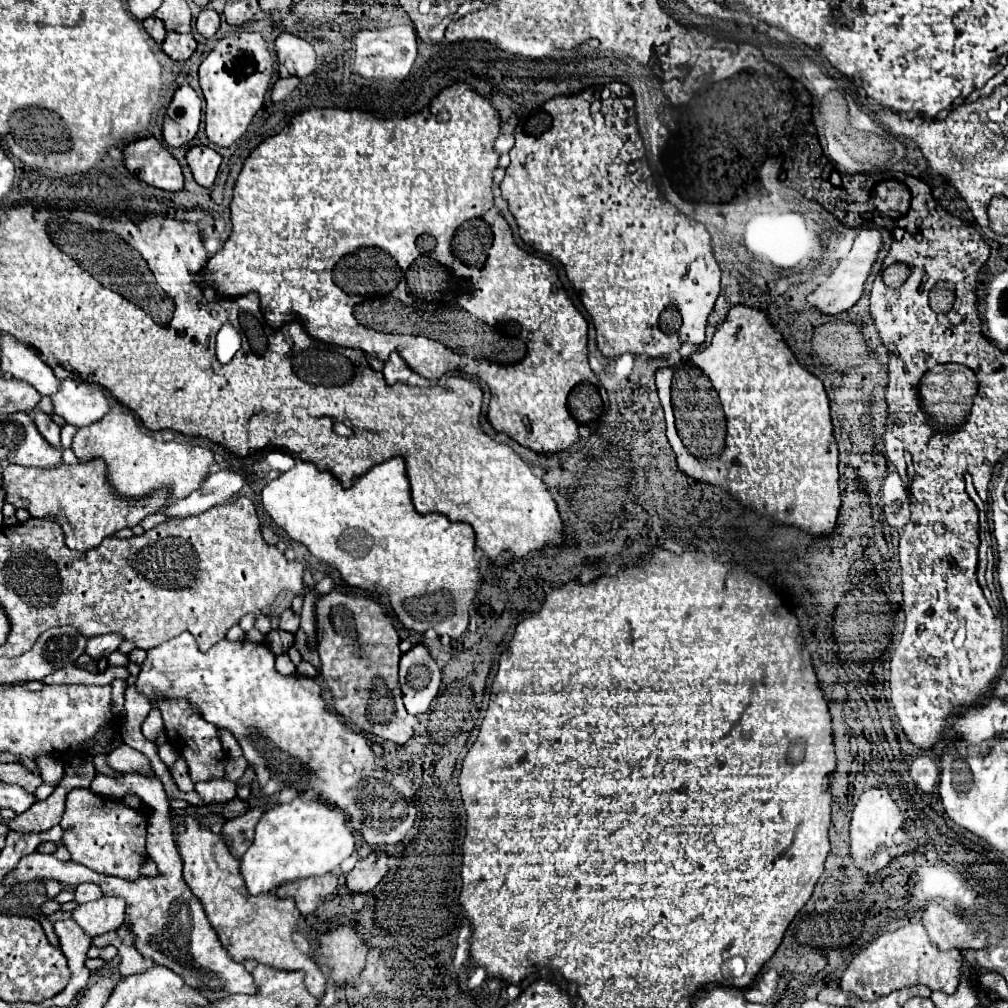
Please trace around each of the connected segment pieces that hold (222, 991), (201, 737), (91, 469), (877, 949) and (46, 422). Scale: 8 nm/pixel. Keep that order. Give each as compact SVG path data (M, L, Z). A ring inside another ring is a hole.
M96 774L90 790L98 796L112 798L112 800L120 800L120 796L124 796L126 792L136 792L144 800L144 804L152 808L152 814L148 820L146 848L148 848L148 856L158 864L160 876L128 882L128 880L120 880L116 876L92 872L86 866L80 866L74 862L60 862L50 854L34 852L20 860L16 870L6 878L6 884L12 886L14 882L30 882L36 878L54 878L68 888L76 888L84 882L98 884L102 888L104 896L120 896L126 900L126 924L134 936L134 948L144 958L150 958L154 964L166 966L172 972L180 974L188 986L198 990L210 1002L220 1000L230 994L254 994L256 986L254 986L250 972L240 962L234 962L228 956L224 946L218 942L218 936L212 930L212 926L202 910L200 900L192 894L192 890L188 888L188 884L182 878L182 860L180 860L178 848L172 840L174 836L172 836L172 822L170 822L170 804L164 794L162 782L158 778L142 778L140 774L126 774L122 780L114 780L114 778ZM156 906L160 906L166 912L166 926L162 928L162 934L158 934L156 928L146 922L148 912Z
M160 700L158 710L162 712L166 738L180 752L180 756L186 760L188 774L190 774L192 782L222 778L224 764L226 764L228 756L222 750L222 744L218 738L218 728L214 724L204 722L198 712L192 712L192 708L188 706L186 700Z
M90 460L90 462L78 462L78 464L62 462L56 468L26 468L26 466L8 464L8 466L4 466L4 490L6 490L4 500L8 504L12 504L14 508L28 510L32 518L52 518L52 520L56 520L56 524L60 524L60 528L64 530L66 546L70 550L82 550L82 552L88 550L88 548L96 548L102 542L102 538L112 536L120 528L134 528L148 514L156 514L162 506L168 506L164 490L162 492L158 490L150 498L138 500L138 502L132 502L132 504L128 500L116 496L116 492L112 488L108 488L104 460Z
M908 924L894 932L884 932L866 950L854 956L850 966L840 978L840 986L846 992L854 992L862 1000L878 1000L894 990L912 984L924 984L930 990L942 990L954 994L962 978L962 956L960 950L942 952L930 942L928 932L922 924Z
M36 412L34 422L36 422L38 432L44 436L44 440L48 440L48 444L52 444L54 448L58 448L60 446L60 426L56 426L50 420L50 416L44 414L44 412Z

